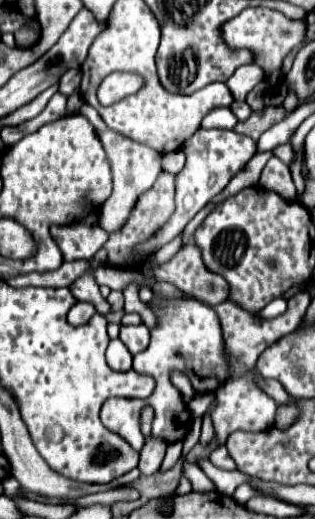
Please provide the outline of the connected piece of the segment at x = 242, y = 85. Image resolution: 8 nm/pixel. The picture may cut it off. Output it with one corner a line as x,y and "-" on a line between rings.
245,64
235,70
235,74
227,82
227,88
231,90
231,96
235,100
245,100
245,96
261,80
263,80
263,70
259,70
259,66
255,64

